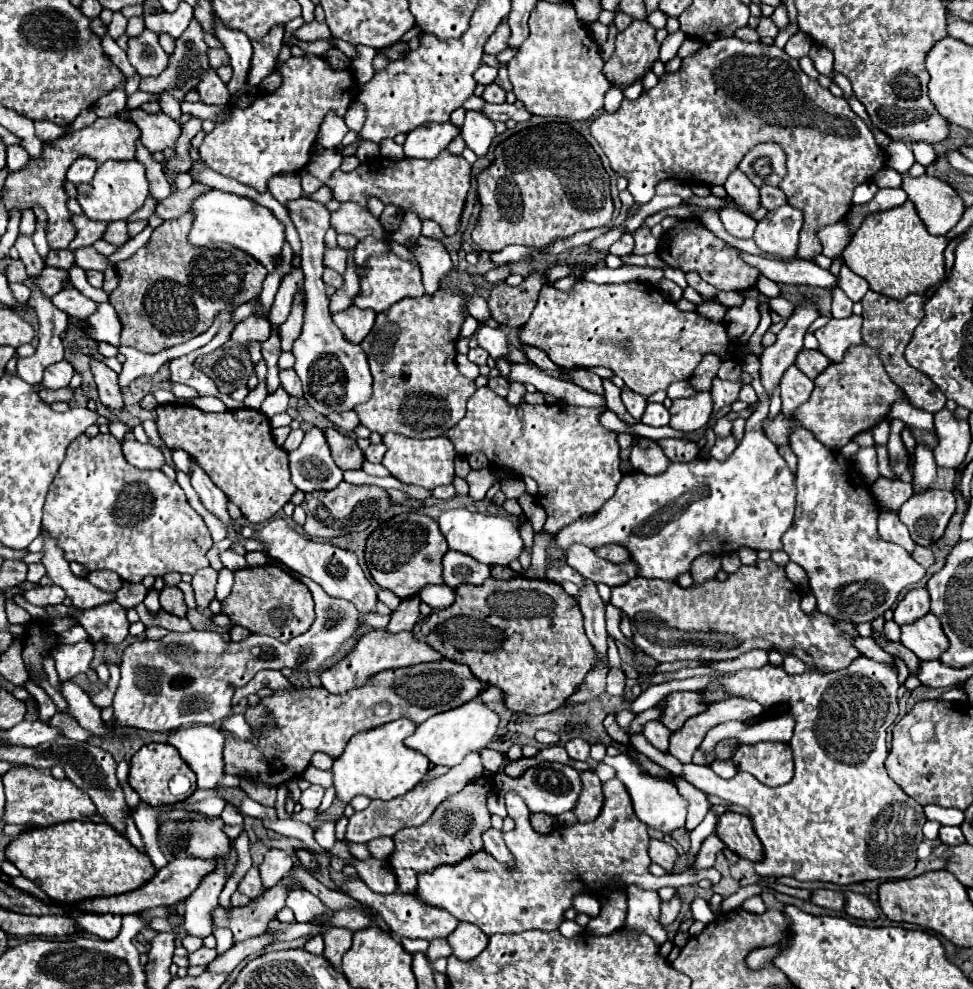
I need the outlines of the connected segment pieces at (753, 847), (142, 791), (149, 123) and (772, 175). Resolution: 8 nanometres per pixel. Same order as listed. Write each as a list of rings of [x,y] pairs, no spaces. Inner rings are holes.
[[[732,811],[720,815],[716,833],[726,843],[726,847],[734,851],[738,857],[754,863],[764,859],[764,847],[760,847],[760,841],[752,831],[752,821],[746,815]]]
[[[150,743],[150,745],[144,745],[140,751],[134,753],[132,761],[130,761],[130,775],[128,775],[128,783],[130,787],[140,795],[140,799],[152,807],[158,807],[158,805],[170,805],[170,803],[176,803],[180,801],[180,797],[174,797],[168,789],[168,781],[176,775],[176,773],[184,773],[190,781],[192,781],[192,787],[186,795],[192,795],[196,791],[196,775],[190,771],[190,767],[180,759],[180,755],[176,753],[176,749],[168,743]]]
[[[134,109],[130,111],[130,115],[140,125],[140,141],[152,153],[164,151],[166,147],[174,147],[176,139],[180,137],[180,125],[162,111],[158,115],[148,115],[142,109]]]
[[[760,143],[744,155],[740,161],[740,171],[744,171],[756,187],[778,185],[786,175],[786,153],[778,143]]]

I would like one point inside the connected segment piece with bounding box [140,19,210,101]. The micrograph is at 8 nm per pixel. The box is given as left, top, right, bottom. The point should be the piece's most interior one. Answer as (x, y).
(189, 60)

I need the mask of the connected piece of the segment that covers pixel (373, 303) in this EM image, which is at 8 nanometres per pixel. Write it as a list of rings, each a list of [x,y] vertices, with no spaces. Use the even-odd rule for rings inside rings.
[[[386,253],[382,257],[368,259],[368,267],[364,271],[364,277],[360,279],[360,293],[356,295],[354,303],[360,309],[372,309],[380,313],[380,311],[388,311],[388,307],[392,303],[398,303],[400,299],[422,297],[422,295],[424,295],[424,287],[420,279],[420,269],[410,261],[398,259],[394,253]]]

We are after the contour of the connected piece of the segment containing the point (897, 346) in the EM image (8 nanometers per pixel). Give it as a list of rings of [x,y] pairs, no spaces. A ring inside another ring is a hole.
[[[868,291],[862,299],[862,305],[864,305],[864,313],[862,313],[862,317],[864,317],[864,325],[862,325],[864,343],[878,351],[880,361],[884,363],[884,369],[888,371],[888,377],[906,393],[908,403],[912,407],[928,411],[928,413],[936,413],[936,411],[944,409],[944,403],[946,403],[944,393],[938,387],[934,387],[932,381],[924,373],[916,371],[914,367],[910,367],[904,361],[904,349],[910,343],[916,325],[924,317],[924,299],[922,299],[922,295],[908,295],[906,299],[898,301],[898,299],[890,299],[886,295]]]

